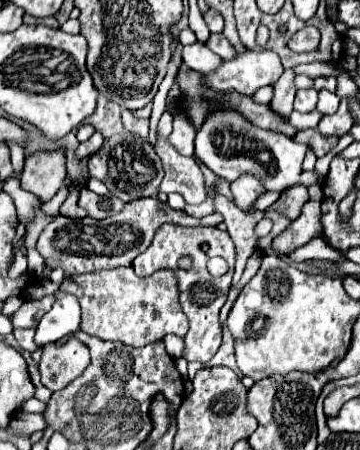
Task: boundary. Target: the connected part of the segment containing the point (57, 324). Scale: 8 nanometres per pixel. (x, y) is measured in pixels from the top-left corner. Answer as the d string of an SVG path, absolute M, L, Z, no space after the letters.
M60 296L54 306L42 316L38 328L36 328L36 342L52 344L68 332L76 332L80 328L80 304L74 296Z

